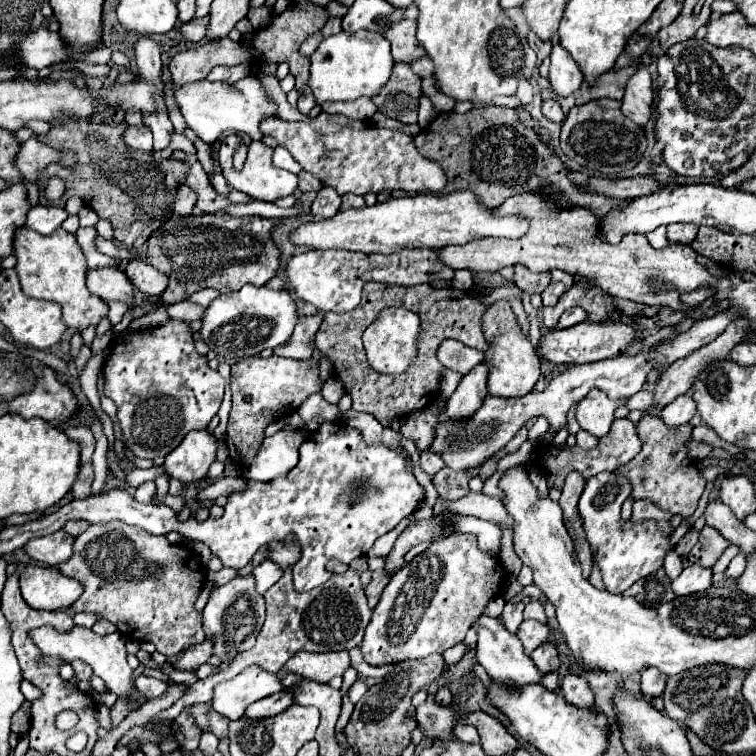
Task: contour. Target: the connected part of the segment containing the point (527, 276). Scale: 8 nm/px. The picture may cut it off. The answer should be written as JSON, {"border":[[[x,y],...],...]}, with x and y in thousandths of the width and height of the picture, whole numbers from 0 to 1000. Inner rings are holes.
{"border":[[[683,352],[683,365],[680,365],[680,376],[693,384],[696,389],[717,389],[722,384],[722,378],[728,376],[728,362],[701,362],[696,354]]]}

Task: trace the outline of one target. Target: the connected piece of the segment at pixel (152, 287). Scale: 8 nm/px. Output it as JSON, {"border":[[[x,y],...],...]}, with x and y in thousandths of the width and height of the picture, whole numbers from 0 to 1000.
{"border":[[[175,344],[167,352],[167,365],[193,392],[212,392],[222,378],[222,365],[190,344]]]}

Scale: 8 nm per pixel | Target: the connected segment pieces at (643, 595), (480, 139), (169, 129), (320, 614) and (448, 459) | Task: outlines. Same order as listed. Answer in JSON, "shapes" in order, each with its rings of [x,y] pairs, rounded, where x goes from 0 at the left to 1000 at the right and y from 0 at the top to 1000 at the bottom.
{"shapes":[[[[878,751],[865,757],[865,762],[854,762],[833,775],[825,788],[836,788],[844,799],[854,804],[870,804],[878,796],[889,796],[894,786],[886,778],[886,765],[881,762]]],[[[669,140],[624,143],[616,151],[585,148],[548,183],[548,193],[561,209],[577,212],[585,220],[593,235],[587,254],[624,251],[630,259],[635,259],[643,275],[659,275],[680,254],[701,249],[722,251],[738,270],[772,272],[791,288],[799,288],[807,278],[825,275],[836,267],[836,262],[823,265],[791,259],[775,251],[767,254],[765,246],[754,243],[743,212],[728,196],[722,196],[722,190],[706,180],[706,175],[696,175],[696,169],[685,164],[680,146]]],[[[214,135],[209,138],[209,143],[206,143],[204,151],[201,151],[201,148],[190,148],[190,151],[188,151],[188,159],[190,159],[190,164],[196,164],[196,167],[201,169],[204,196],[206,196],[206,198],[220,196],[220,193],[225,190],[225,180],[230,177],[230,167],[228,167],[228,161],[225,161],[225,156],[222,156],[222,148],[220,148],[220,143],[214,140]]],[[[376,754],[373,765],[349,783],[352,794],[352,823],[341,839],[339,854],[328,862],[317,862],[304,884],[291,884],[288,892],[280,892],[270,899],[262,899],[254,905],[254,910],[220,942],[206,944],[196,958],[204,955],[229,955],[235,944],[259,931],[259,929],[278,929],[280,913],[288,902],[304,899],[312,892],[317,892],[328,881],[344,881],[357,892],[365,892],[392,862],[450,862],[450,860],[466,860],[471,857],[479,844],[481,833],[489,823],[492,807],[484,799],[484,786],[476,772],[476,759],[471,754],[458,754],[455,759],[439,762],[431,772],[410,780],[410,783],[392,783],[386,772],[386,754]]],[[[960,410],[960,413],[952,413],[950,418],[931,421],[926,426],[918,426],[913,437],[894,442],[892,447],[873,452],[857,463],[849,463],[841,471],[817,471],[817,474],[807,474],[807,476],[796,476],[786,481],[751,481],[738,497],[730,500],[730,505],[717,519],[698,519],[696,524],[688,524],[688,526],[643,524],[638,540],[622,556],[616,556],[616,561],[579,561],[577,579],[569,593],[574,593],[574,598],[585,598],[585,606],[593,619],[622,622],[638,614],[640,608],[646,608],[659,595],[664,595],[672,587],[672,582],[704,553],[720,550],[730,569],[735,571],[743,569],[749,563],[751,542],[762,537],[783,513],[799,516],[802,524],[807,524],[807,529],[839,524],[844,516],[849,516],[852,503],[862,487],[886,484],[889,479],[907,474],[918,463],[939,455],[976,418],[979,418],[976,410]]]]}

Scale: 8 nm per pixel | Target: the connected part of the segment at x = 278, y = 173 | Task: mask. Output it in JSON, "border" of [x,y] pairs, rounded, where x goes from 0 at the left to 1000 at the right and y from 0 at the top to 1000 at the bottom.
{"border":[[[331,188],[328,209],[317,228],[294,228],[299,241],[336,265],[362,267],[384,259],[394,246],[394,233],[360,217],[360,196],[347,188]]]}

